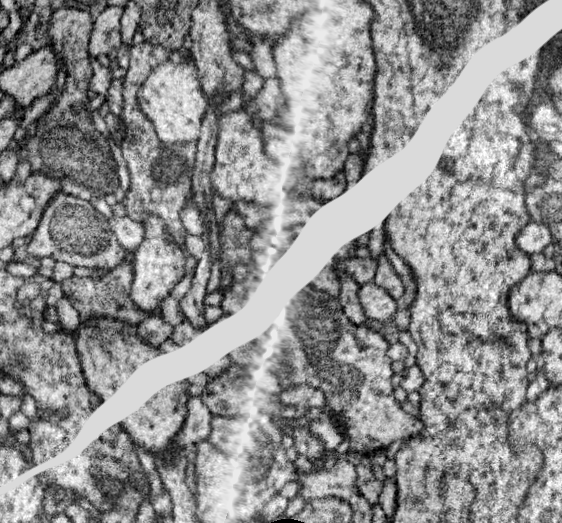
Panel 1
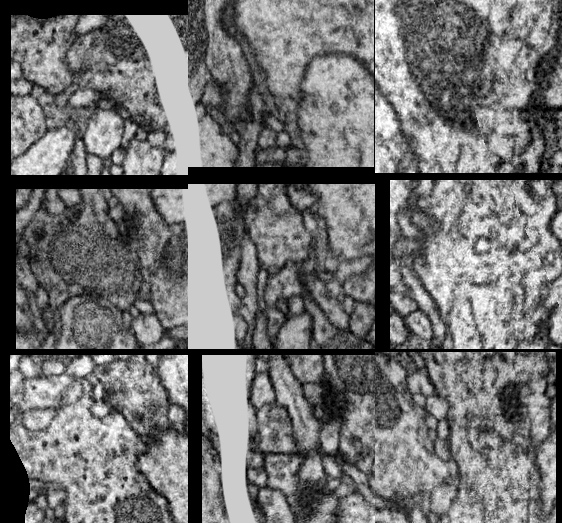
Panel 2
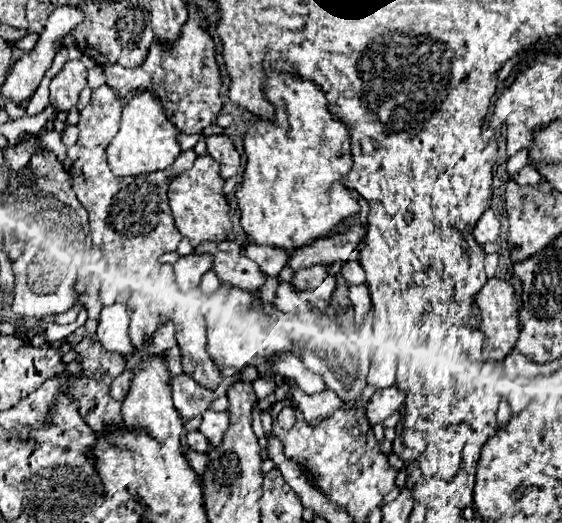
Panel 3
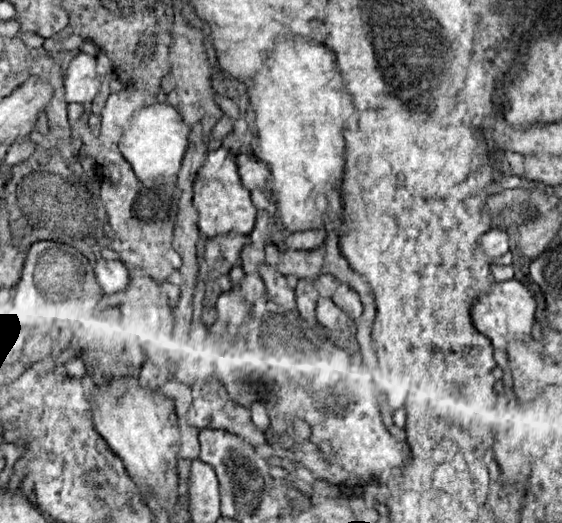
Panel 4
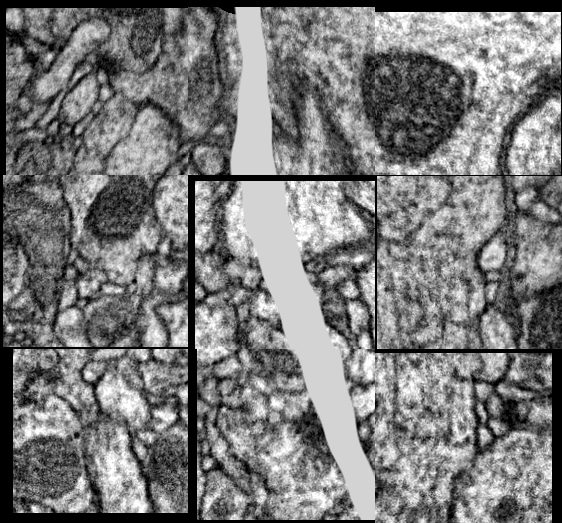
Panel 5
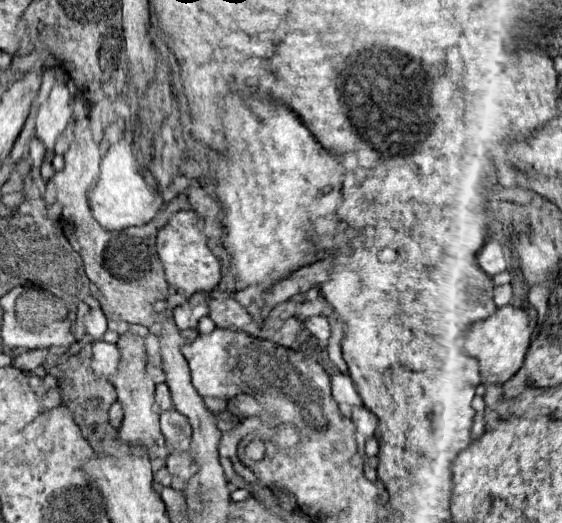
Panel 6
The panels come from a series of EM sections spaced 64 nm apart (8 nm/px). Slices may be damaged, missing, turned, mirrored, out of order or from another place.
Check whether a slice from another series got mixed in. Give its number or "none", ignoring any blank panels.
none

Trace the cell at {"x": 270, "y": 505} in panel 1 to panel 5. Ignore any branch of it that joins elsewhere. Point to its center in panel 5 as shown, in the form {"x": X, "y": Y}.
{"x": 224, "y": 495}

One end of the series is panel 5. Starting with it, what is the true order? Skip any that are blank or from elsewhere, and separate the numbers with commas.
5, 3, 6, 2, 4, 1

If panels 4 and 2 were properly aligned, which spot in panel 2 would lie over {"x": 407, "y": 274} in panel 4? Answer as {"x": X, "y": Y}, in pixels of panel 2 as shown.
{"x": 478, "y": 288}

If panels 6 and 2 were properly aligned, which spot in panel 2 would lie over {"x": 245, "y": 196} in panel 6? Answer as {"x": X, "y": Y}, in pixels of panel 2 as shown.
{"x": 332, "y": 149}

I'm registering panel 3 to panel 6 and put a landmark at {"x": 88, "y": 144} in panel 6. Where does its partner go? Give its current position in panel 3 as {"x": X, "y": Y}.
{"x": 105, "y": 105}

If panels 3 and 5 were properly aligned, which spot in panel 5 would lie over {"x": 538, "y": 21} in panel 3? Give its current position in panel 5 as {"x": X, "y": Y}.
{"x": 548, "y": 55}

